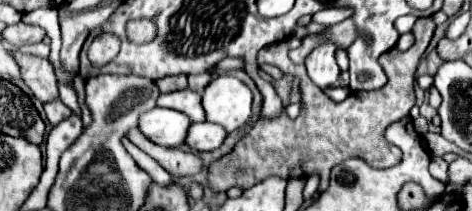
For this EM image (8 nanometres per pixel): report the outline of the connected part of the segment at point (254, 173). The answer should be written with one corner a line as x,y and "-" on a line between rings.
432,17
418,19
412,29
416,43
408,51
390,49
388,53
379,57
378,61
388,75
388,83
376,91
350,93
340,103
328,99
322,93
322,89
310,83
304,67
294,65
288,73
300,77
302,81
300,91
302,91
302,101
306,105
304,111
294,121
288,119
286,113
274,121
268,119
256,121
254,127
234,145
234,149
228,155
208,165
208,187
216,193
228,191
234,185
248,189
272,175
292,179
292,177
308,177
310,173
318,171
320,175
318,191
324,191
328,187
328,177
332,167
346,161
348,157
360,157
368,165
378,169
396,165
402,159
402,151
386,141
384,131
390,123
408,117
410,109
414,107
414,73
422,53
426,51
434,35
434,29
436,25

